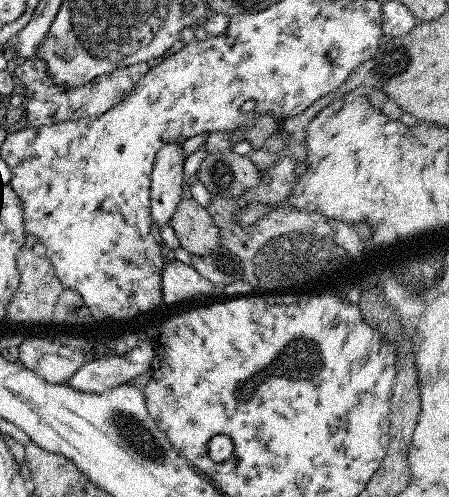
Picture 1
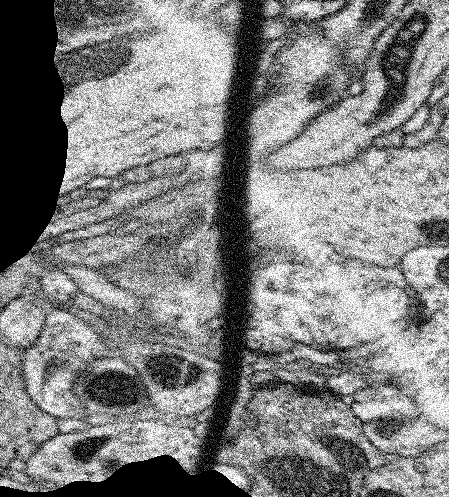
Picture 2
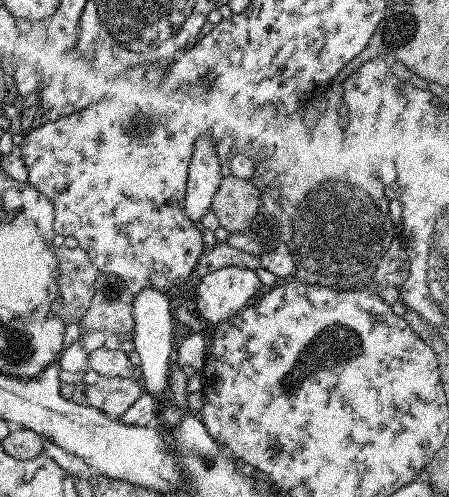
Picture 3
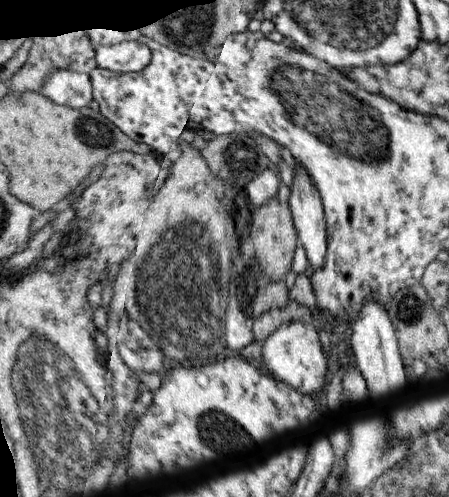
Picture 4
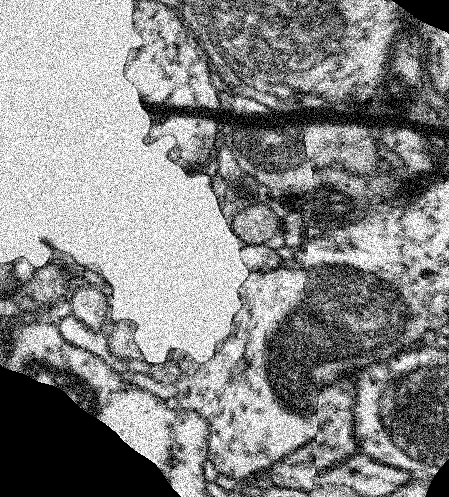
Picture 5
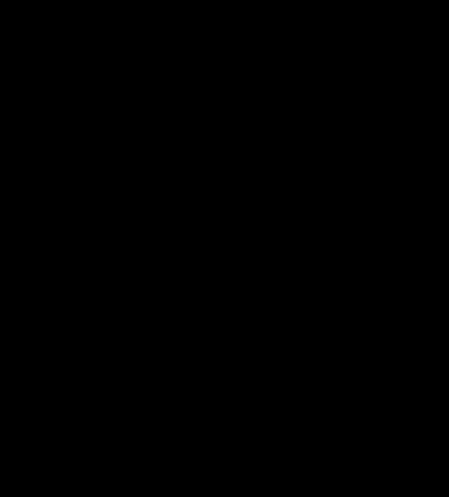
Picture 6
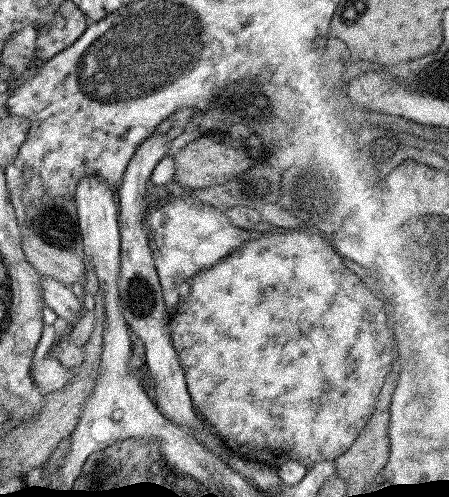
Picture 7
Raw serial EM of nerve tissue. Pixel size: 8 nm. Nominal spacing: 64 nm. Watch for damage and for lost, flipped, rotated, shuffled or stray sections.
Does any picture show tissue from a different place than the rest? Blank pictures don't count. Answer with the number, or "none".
2

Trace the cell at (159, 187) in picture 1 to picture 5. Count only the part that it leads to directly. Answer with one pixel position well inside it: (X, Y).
(259, 257)

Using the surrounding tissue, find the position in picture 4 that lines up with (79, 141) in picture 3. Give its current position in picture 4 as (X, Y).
(428, 152)

